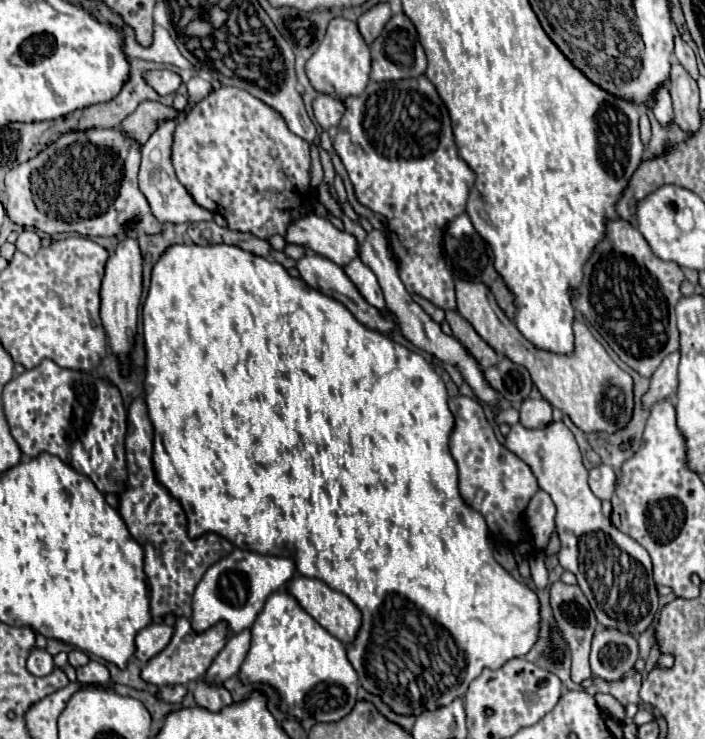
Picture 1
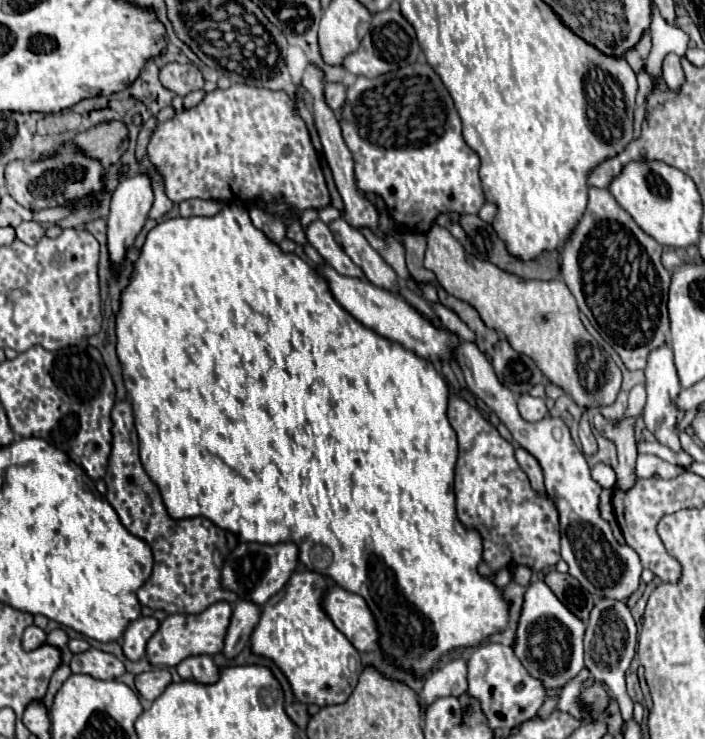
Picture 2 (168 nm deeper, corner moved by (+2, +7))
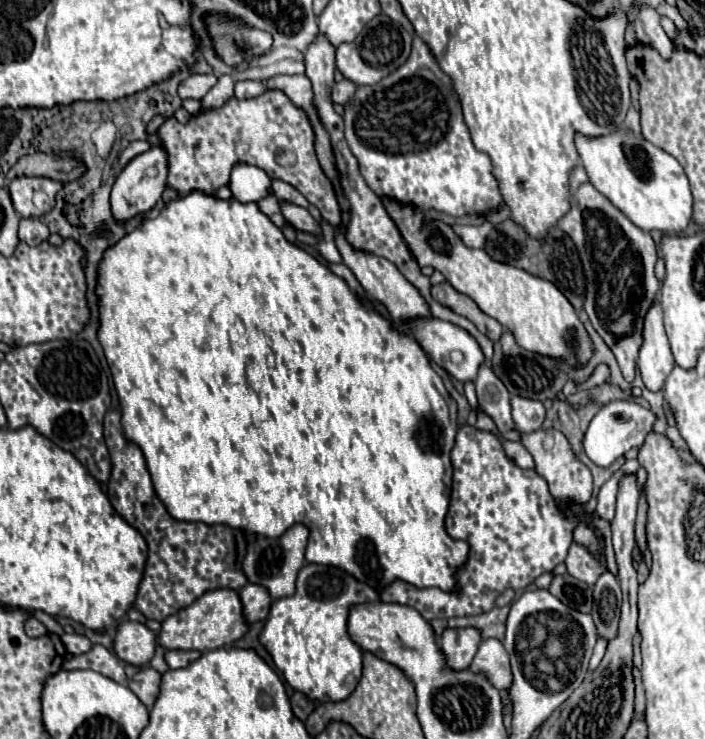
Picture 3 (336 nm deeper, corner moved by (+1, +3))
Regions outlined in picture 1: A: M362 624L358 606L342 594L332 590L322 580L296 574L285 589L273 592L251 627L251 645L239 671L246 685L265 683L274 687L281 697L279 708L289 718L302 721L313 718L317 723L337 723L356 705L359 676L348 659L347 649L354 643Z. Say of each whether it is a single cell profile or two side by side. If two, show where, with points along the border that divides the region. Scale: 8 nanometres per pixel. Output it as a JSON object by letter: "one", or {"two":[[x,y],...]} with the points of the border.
{"A":{"two":[[286,588],[326,630],[347,647]]}}

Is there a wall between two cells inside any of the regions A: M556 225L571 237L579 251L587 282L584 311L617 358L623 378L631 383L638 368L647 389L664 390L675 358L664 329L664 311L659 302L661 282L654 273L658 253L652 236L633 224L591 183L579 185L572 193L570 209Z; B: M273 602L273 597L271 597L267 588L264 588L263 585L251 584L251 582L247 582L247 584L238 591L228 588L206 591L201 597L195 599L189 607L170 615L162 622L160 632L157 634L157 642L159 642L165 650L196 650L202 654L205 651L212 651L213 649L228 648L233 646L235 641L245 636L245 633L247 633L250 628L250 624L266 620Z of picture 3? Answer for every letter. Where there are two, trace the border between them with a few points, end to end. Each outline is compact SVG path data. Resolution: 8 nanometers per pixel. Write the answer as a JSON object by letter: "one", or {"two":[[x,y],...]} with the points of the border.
{"A":{"two":[[658,301],[656,300],[648,308],[642,319],[642,341],[638,348],[636,367]]},"B":{"two":[[238,591],[242,611],[249,624]]}}

